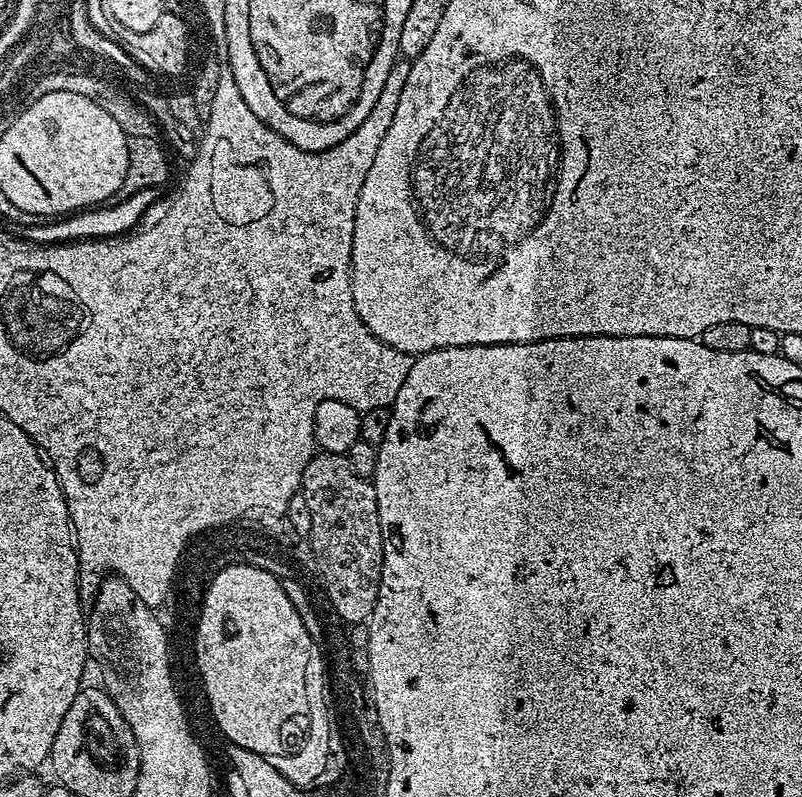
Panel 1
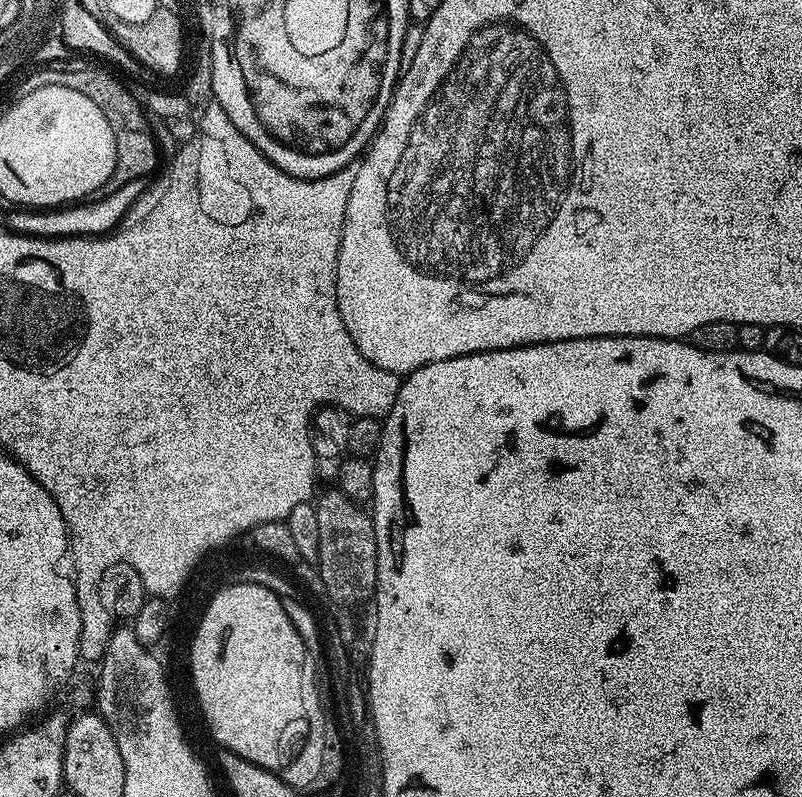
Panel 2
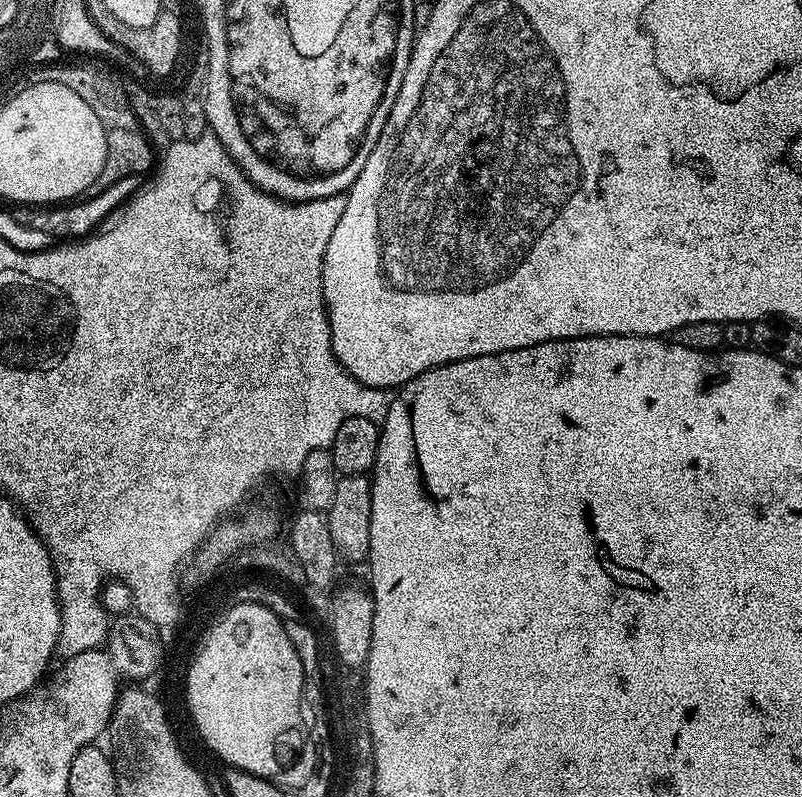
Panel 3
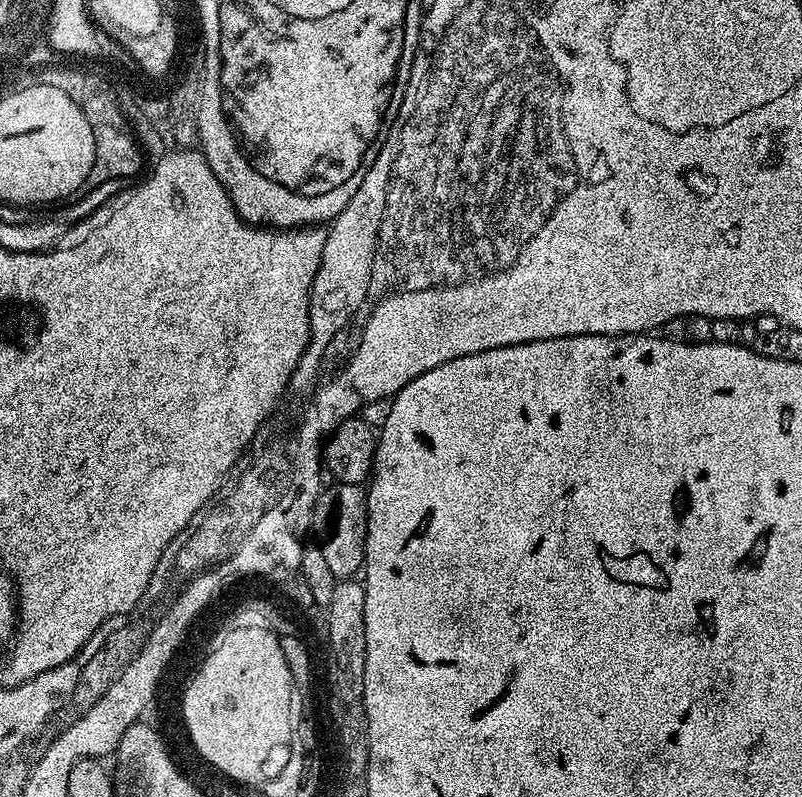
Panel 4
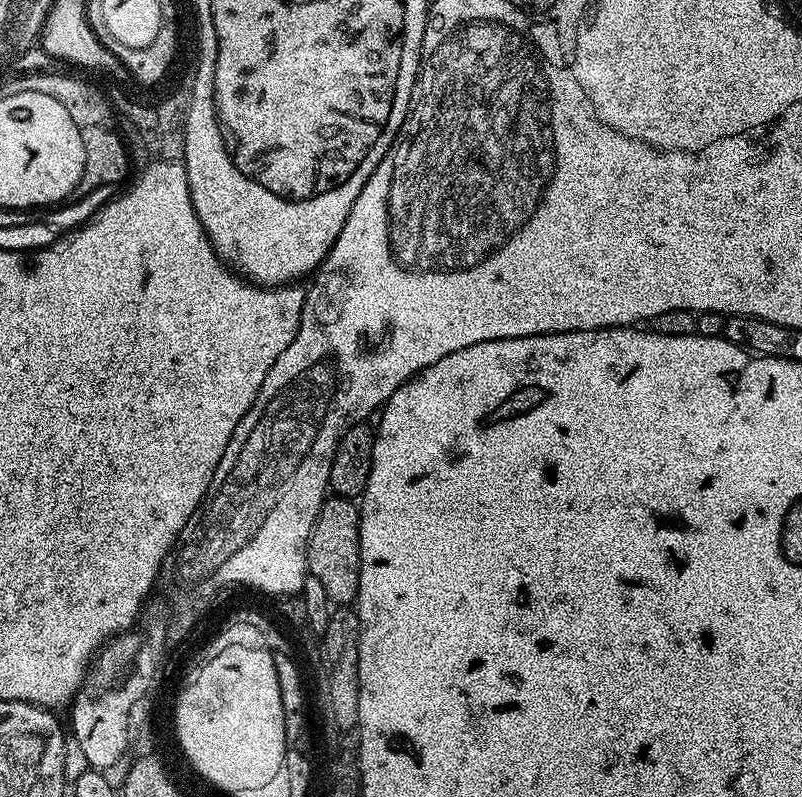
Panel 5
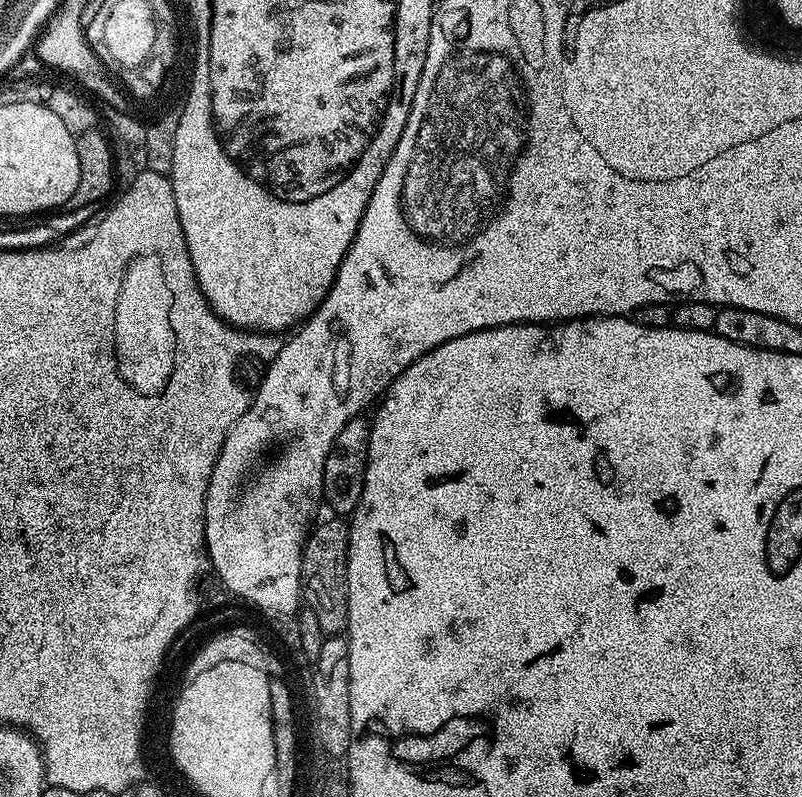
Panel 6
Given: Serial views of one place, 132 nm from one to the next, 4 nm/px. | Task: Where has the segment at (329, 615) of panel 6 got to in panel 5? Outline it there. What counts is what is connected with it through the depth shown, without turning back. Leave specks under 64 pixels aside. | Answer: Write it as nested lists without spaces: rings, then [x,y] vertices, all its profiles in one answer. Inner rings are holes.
[[[349,497],[325,499],[308,539],[307,564],[309,575],[318,578],[318,582],[326,587],[327,596],[335,605],[348,606],[355,601],[360,581],[360,514],[359,507]]]

